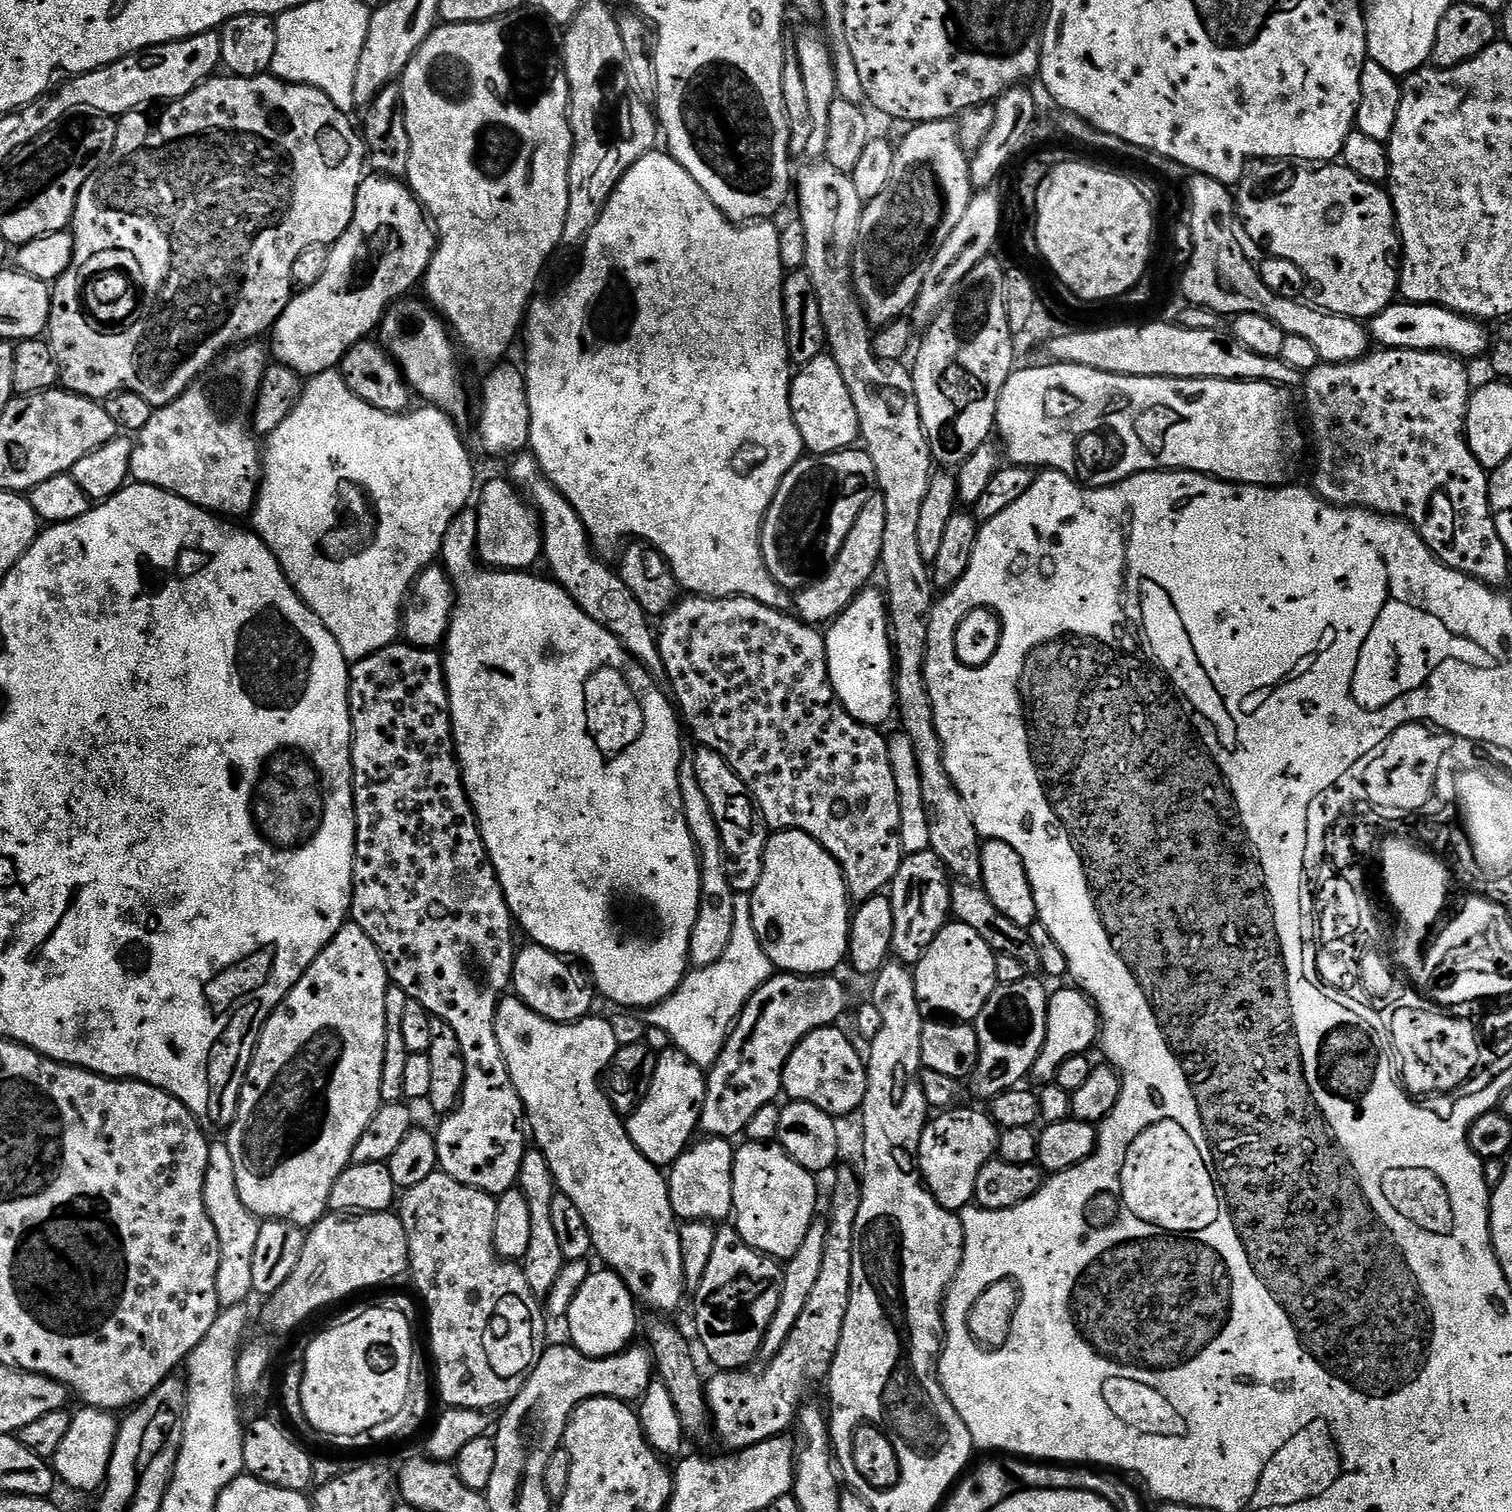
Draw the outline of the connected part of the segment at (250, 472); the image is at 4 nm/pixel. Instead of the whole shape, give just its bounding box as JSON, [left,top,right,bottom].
[131,342,270,518]

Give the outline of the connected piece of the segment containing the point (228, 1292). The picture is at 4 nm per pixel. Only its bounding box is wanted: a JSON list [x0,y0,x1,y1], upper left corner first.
[204,1142,261,1308]

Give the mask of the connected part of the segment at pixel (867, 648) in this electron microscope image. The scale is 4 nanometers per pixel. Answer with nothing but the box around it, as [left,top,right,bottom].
[824,586,896,728]

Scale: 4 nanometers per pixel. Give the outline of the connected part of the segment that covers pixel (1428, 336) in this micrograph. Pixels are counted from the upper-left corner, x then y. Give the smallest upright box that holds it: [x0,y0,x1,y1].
[1366,302,1490,358]

